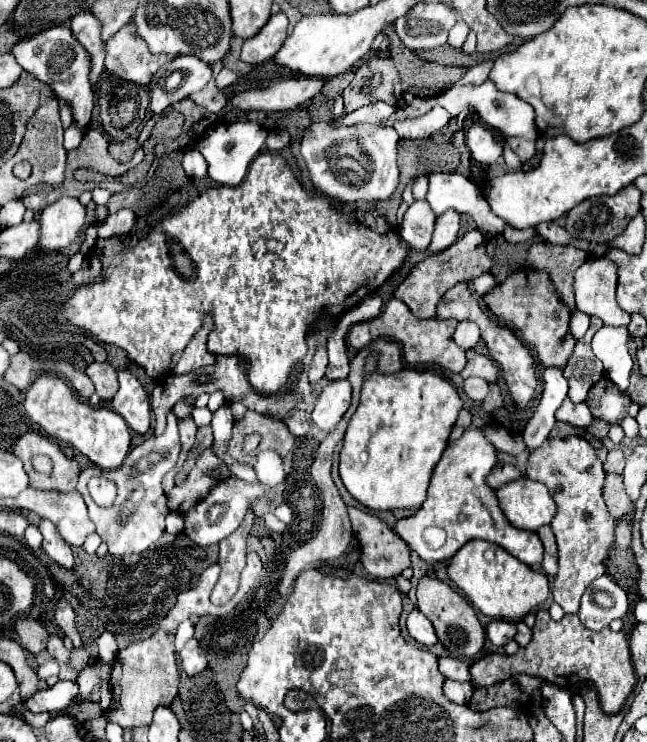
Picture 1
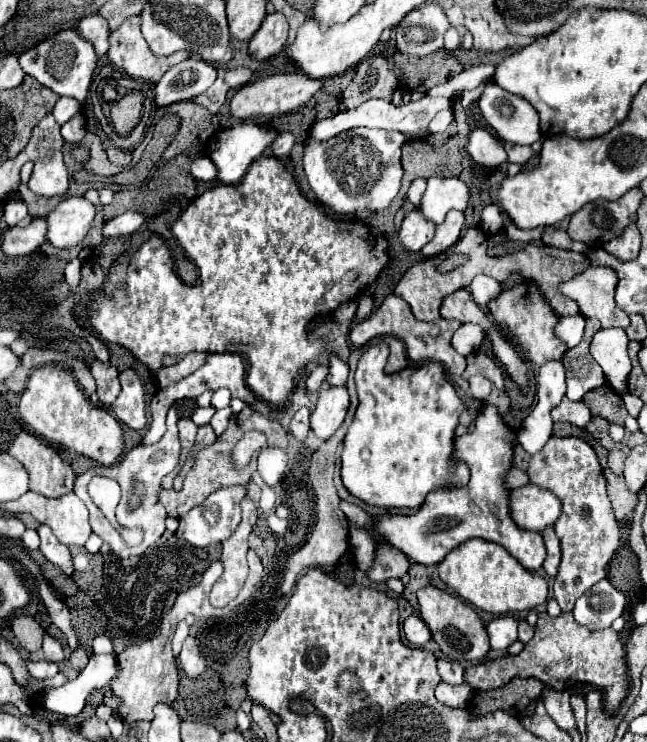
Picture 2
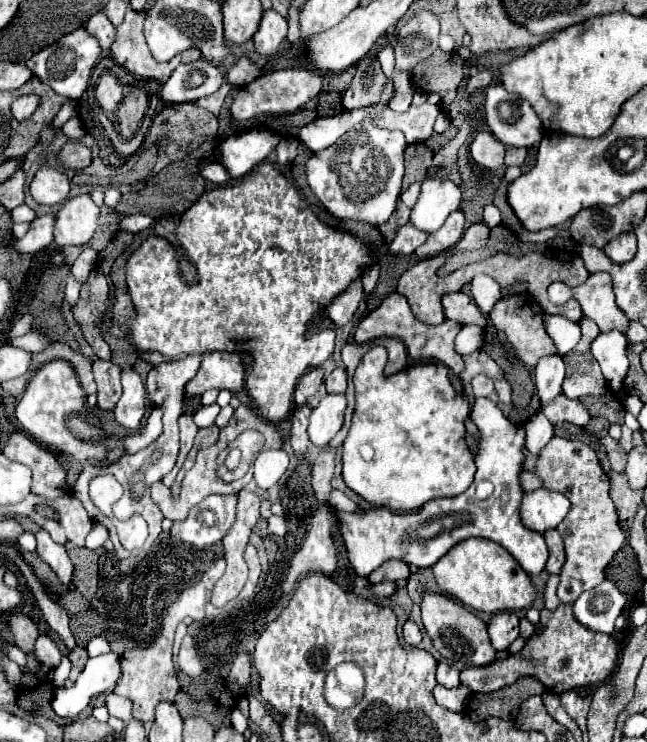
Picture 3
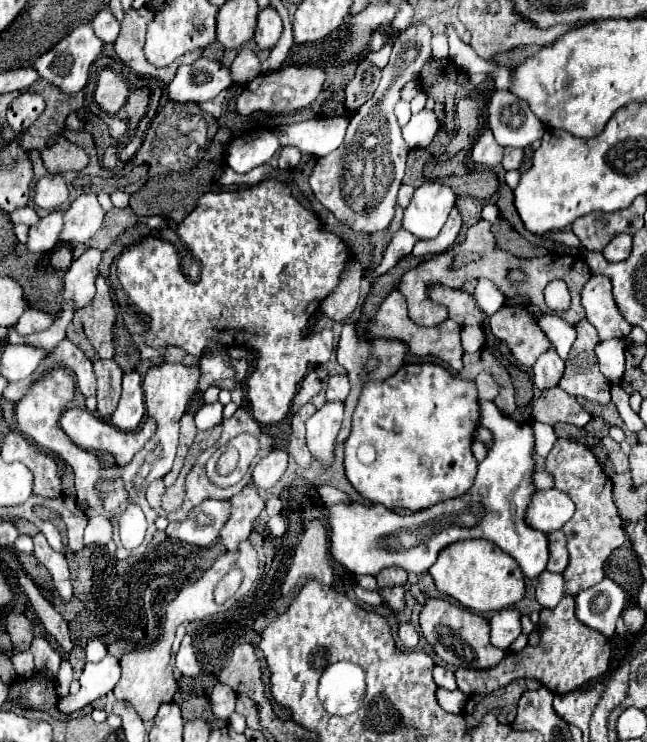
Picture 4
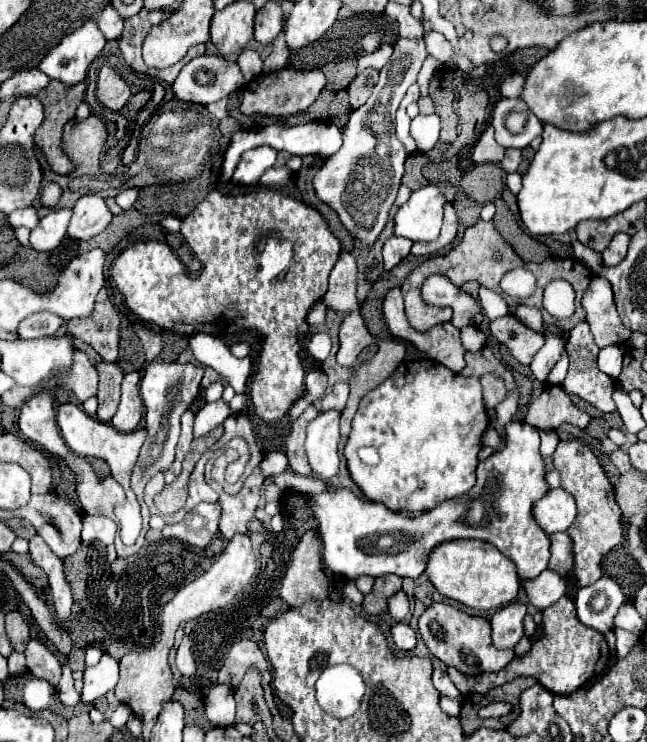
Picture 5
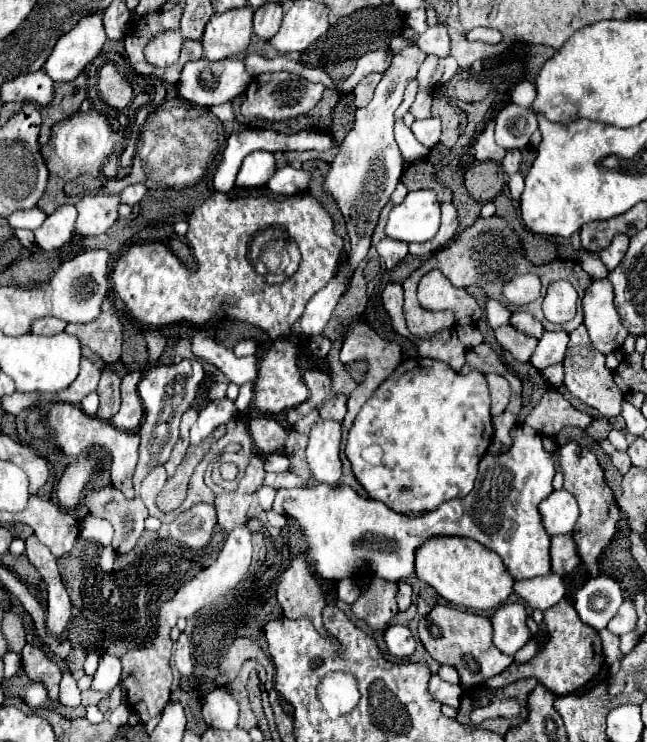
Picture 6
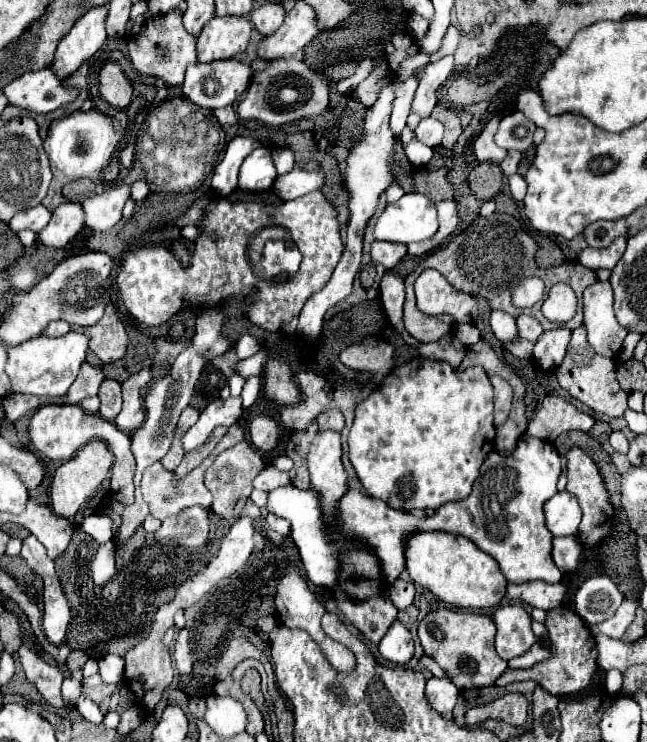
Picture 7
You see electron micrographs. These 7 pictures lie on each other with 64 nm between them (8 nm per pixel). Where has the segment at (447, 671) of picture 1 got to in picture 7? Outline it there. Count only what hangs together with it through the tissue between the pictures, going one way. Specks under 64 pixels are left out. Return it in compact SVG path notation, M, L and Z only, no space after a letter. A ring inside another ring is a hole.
M430 678L426 682L426 698L428 698L428 702L432 702L432 708L440 714L454 710L456 702L458 702L458 694L460 694L460 690L450 680Z

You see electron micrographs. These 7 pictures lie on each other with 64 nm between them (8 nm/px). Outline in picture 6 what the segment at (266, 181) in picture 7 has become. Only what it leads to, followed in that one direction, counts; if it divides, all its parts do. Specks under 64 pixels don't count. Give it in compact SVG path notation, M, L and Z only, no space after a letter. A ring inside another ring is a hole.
M256 150L248 154L242 162L242 168L236 176L236 186L242 188L262 188L268 184L268 178L276 170L276 158L272 152Z

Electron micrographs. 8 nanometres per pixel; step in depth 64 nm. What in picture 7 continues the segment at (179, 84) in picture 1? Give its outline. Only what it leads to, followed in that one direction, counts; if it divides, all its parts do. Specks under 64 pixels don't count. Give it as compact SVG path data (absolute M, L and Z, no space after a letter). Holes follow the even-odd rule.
M234 58L220 60L220 62L206 62L206 64L204 62L196 62L196 64L190 64L186 68L182 94L188 100L192 100L194 104L214 110L214 108L222 108L222 106L232 104L248 88L250 78L252 78L250 66L240 62L240 60L234 60Z

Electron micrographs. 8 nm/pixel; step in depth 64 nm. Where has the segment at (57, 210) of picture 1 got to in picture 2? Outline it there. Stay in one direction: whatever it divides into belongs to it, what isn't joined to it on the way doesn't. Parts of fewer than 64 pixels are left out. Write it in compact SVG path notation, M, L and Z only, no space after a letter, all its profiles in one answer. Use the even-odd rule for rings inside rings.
M64 198L48 214L46 240L54 248L70 248L80 244L92 228L94 204L86 198Z

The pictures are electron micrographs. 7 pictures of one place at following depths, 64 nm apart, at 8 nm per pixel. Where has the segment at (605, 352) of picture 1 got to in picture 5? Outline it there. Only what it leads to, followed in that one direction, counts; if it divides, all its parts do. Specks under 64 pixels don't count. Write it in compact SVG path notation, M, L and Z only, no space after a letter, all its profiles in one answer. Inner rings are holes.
M612 344L608 348L600 348L598 352L598 368L608 374L612 380L618 380L622 372L622 358L624 358L626 346L624 344Z

